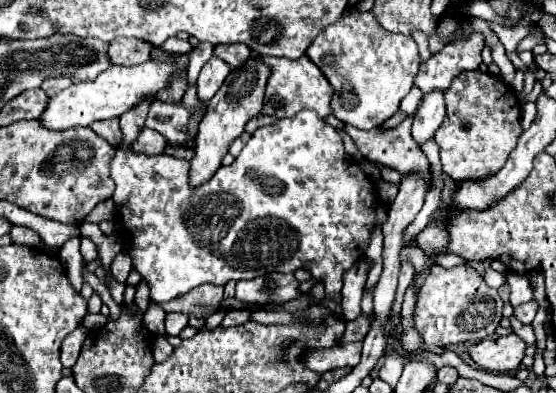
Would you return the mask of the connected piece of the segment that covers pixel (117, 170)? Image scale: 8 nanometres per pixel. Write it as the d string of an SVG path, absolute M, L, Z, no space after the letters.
M300 111L298 115L290 117L290 119L280 119L272 125L260 127L254 131L252 139L246 143L246 147L242 149L242 153L234 159L232 165L228 167L220 167L214 177L210 181L206 181L200 187L192 187L188 185L188 171L190 171L190 161L186 159L178 159L174 155L144 155L144 153L136 153L132 149L116 149L116 155L112 159L110 165L110 177L116 183L116 191L112 195L112 201L116 205L118 217L122 221L124 233L130 235L132 239L132 249L130 249L130 257L132 257L132 267L142 275L142 279L148 283L150 287L150 299L154 303L166 303L170 299L176 299L184 293L188 293L190 289L204 285L204 283L212 283L212 285L226 285L228 281L242 281L242 279L254 279L266 273L294 273L296 269L306 269L310 271L310 275L318 281L324 283L326 287L326 295L334 295L334 299L340 299L340 291L342 291L342 283L344 283L344 273L358 261L364 257L368 245L370 245L370 237L372 233L378 229L380 221L376 217L376 207L374 207L374 195L372 195L372 183L368 181L368 177L364 175L364 171L360 169L360 163L354 161L350 155L346 155L344 151L344 143L342 137L338 135L338 131L334 127L330 127L324 119L320 119L314 111Z

